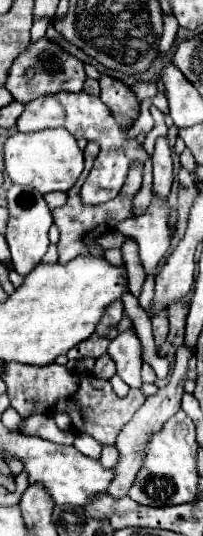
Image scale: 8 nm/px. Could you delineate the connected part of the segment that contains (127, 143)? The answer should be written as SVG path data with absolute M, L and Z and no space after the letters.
M84 90L82 92L62 92L62 94L50 94L46 98L36 98L28 104L24 104L24 112L18 118L18 130L20 132L36 132L44 128L66 128L74 138L86 138L90 142L96 142L100 146L100 152L94 160L94 166L86 178L86 182L80 188L80 200L86 206L100 206L108 200L114 200L130 172L130 166L136 162L146 162L150 156L142 148L142 144L136 138L130 138L132 126L122 126L112 110L98 98L90 96Z

